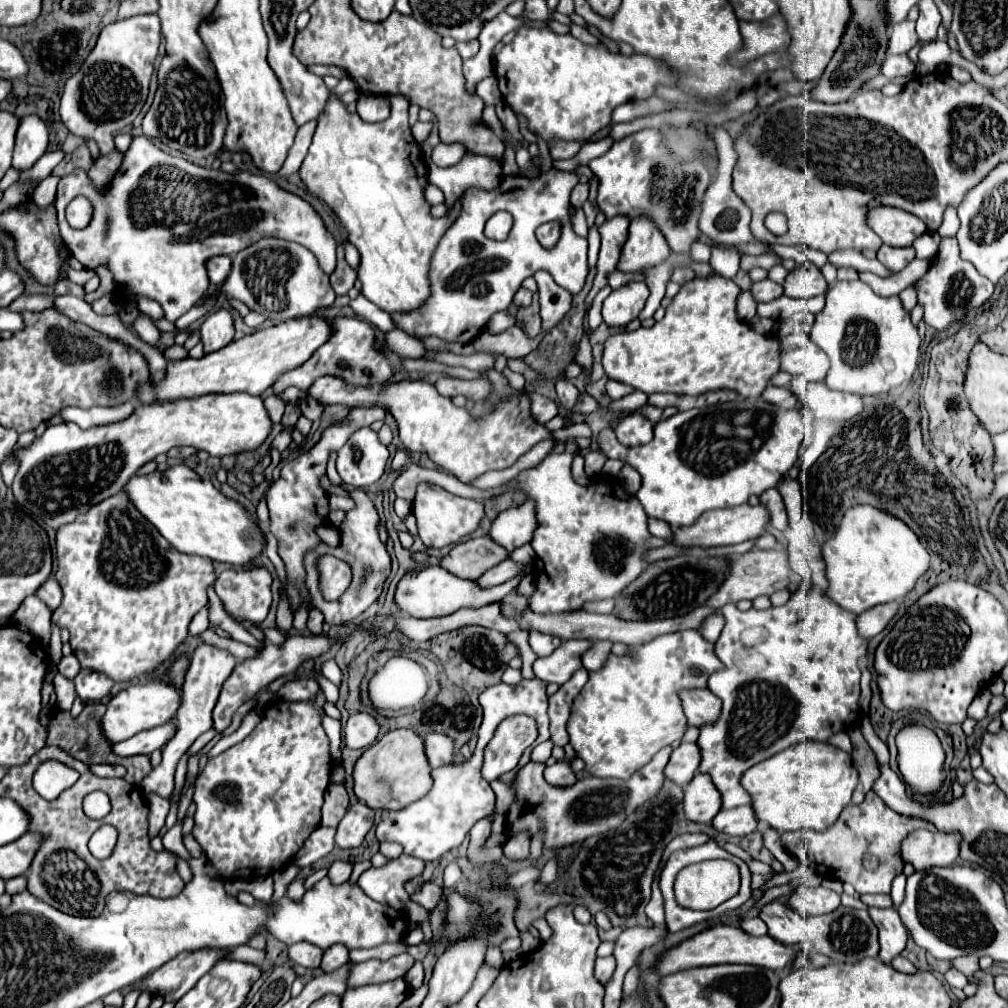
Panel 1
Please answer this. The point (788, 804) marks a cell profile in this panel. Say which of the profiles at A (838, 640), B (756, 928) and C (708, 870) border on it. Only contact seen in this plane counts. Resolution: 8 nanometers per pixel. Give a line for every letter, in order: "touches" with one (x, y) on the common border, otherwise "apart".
A: touches (768, 758)
B: apart
C: apart

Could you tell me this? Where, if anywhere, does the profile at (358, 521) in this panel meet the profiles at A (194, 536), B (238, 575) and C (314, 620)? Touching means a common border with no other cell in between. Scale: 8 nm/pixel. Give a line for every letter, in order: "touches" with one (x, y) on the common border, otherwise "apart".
A: apart
B: apart
C: touches (320, 612)

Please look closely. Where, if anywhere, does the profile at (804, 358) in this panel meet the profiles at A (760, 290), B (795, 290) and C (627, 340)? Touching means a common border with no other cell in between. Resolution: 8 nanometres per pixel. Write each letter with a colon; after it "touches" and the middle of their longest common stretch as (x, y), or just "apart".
A: apart
B: apart
C: touches (780, 353)

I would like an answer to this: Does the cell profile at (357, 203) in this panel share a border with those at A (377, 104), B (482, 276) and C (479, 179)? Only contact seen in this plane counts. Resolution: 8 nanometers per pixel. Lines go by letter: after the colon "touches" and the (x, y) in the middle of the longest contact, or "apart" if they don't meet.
A: touches (376, 121)
B: touches (430, 263)
C: touches (424, 162)

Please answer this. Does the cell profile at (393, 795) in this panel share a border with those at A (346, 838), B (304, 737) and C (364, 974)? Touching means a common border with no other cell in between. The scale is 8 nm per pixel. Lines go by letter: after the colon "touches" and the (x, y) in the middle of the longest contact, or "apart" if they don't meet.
A: touches (367, 805)
B: apart
C: apart

